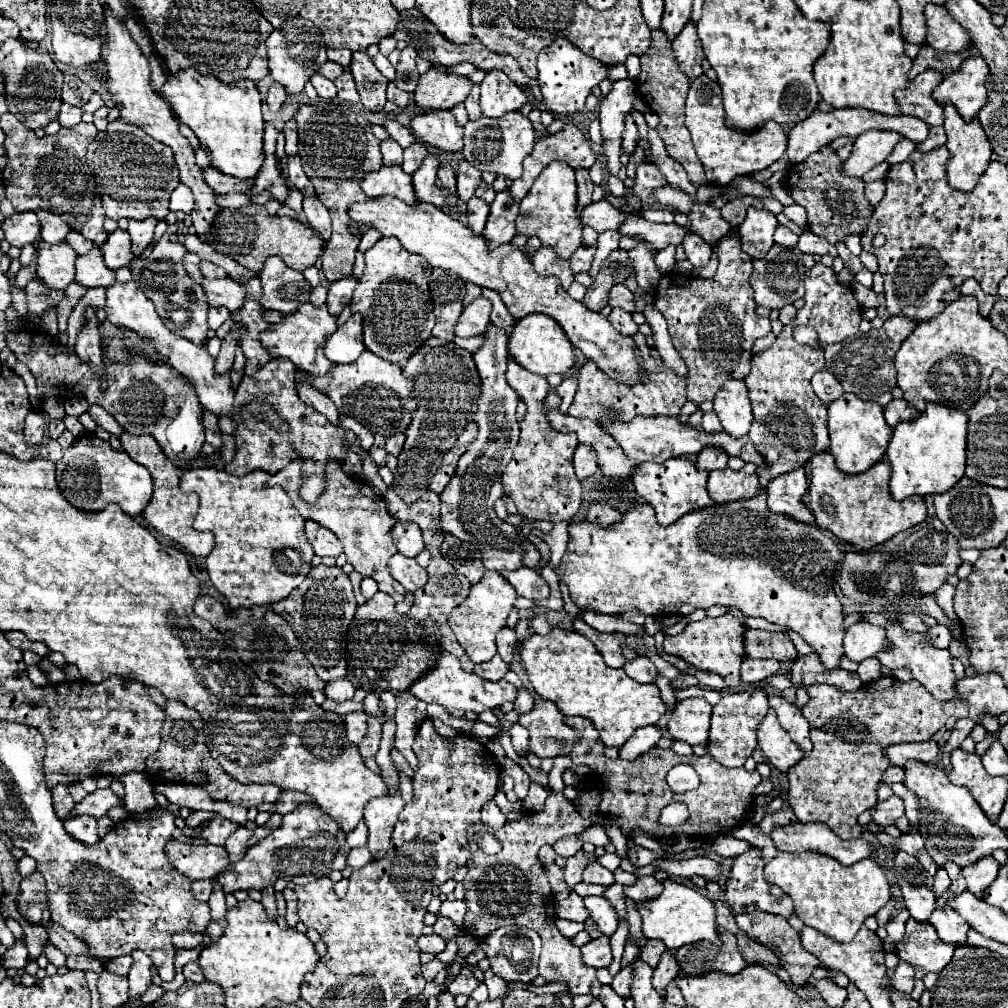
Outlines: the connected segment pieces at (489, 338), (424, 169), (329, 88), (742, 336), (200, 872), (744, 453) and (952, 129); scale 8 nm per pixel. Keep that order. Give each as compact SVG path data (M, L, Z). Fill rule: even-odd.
M490 324L486 330L486 342L478 352L474 352L474 360L482 378L482 396L478 398L478 414L474 414L474 420L480 430L476 440L462 454L450 484L440 494L442 530L474 544L480 550L482 562L488 570L518 570L524 566L522 540L516 532L516 526L500 520L493 509L500 496L506 495L500 478L506 464L512 460L512 452L520 434L516 420L518 394L514 394L514 388L506 382L508 334L502 328Z
M428 154L426 160L422 162L422 166L412 174L414 190L416 190L416 198L419 203L431 203L438 208L442 208L446 204L444 192L436 186L436 172L438 172L440 164L442 164L442 160L438 158L438 154Z
M314 74L314 76L310 78L310 82L312 82L312 86L316 88L316 92L318 92L320 98L330 100L330 98L336 96L336 86L334 86L332 80L328 80L328 78L320 76L320 74Z
M730 234L716 244L718 252L718 270L712 278L700 276L682 276L682 274L664 274L656 288L656 308L664 314L668 322L668 332L672 336L672 344L688 366L688 400L702 404L706 400L716 398L716 392L722 388L726 380L744 380L750 372L752 360L752 344L754 340L770 334L770 320L760 318L754 308L756 302L752 298L752 288L748 278L752 274L752 258L740 248L740 236Z
M178 840L168 842L166 854L170 856L172 866L180 870L184 876L200 880L200 878L216 878L230 866L228 854L222 846L190 846Z
M604 410L602 418L600 418L600 426L602 430L606 430L616 442L618 446L622 446L626 458L634 460L634 462L664 462L672 456L686 456L686 454L698 454L702 448L706 446L718 446L722 448L726 454L730 456L740 456L744 462L752 462L752 464L764 464L764 458L754 450L754 444L750 442L748 436L742 438L732 438L730 434L722 432L722 434L706 434L700 426L690 426L690 424L682 424L678 418L668 418L668 416L656 416L656 418L646 418L646 416L638 416L632 422L624 422L618 418L616 412L612 410Z
M946 104L944 106L944 130L946 130L946 136L948 136L948 142L946 142L946 148L950 150L950 160L948 160L948 180L950 180L950 186L956 188L956 190L972 190L982 174L982 170L986 170L990 158L992 158L992 146L980 126L980 122L974 118L970 122L966 122L958 110L952 106L952 104Z

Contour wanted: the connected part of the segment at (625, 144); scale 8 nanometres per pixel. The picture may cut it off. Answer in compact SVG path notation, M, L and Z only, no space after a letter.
M628 114L628 116L626 116L626 128L624 128L624 134L622 134L622 148L624 148L628 154L632 154L634 148L636 148L636 144L638 144L638 140L640 140L638 128L636 128L632 116Z

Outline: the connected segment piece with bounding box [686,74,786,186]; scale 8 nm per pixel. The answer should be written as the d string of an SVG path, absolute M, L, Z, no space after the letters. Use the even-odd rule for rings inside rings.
M706 74L694 78L690 84L686 98L686 126L692 134L696 154L704 164L706 180L714 186L726 186L736 176L764 170L786 152L786 132L776 122L766 122L762 128L750 132L728 128L724 122L720 84L710 80Z

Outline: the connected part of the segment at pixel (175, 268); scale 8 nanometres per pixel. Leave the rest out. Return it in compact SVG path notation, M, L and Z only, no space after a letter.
M164 236L152 248L152 254L148 258L136 256L134 262L130 262L130 270L132 270L132 280L136 280L142 292L154 302L156 312L164 320L166 328L182 338L188 338L194 344L202 344L208 332L208 322L206 322L208 302L202 286L184 268L186 254L188 250L184 244L172 242L168 236Z

